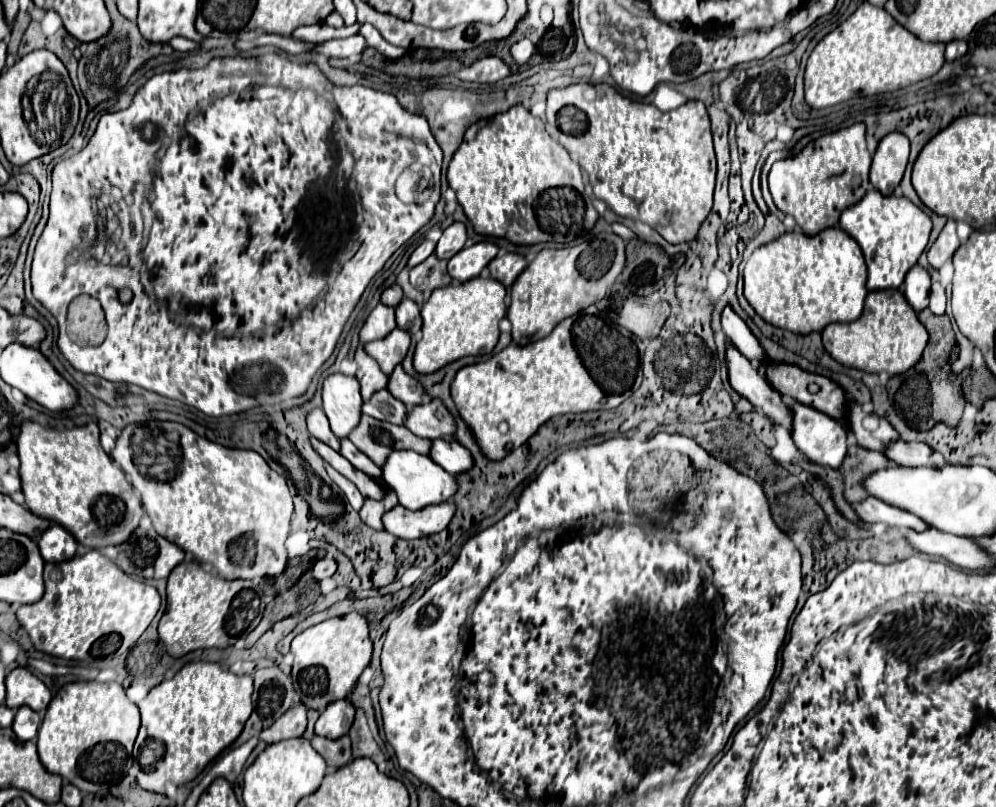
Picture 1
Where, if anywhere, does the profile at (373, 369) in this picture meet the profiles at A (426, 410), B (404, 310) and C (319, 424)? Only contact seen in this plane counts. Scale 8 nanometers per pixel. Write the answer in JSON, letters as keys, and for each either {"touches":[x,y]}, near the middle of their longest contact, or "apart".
{"A":"apart","B":"apart","C":"apart"}

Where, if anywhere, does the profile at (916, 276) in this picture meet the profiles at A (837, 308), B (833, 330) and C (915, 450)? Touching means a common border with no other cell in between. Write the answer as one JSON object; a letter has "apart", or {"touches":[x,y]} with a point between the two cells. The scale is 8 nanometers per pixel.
{"A":"apart","B":{"touches":[907,301]},"C":"apart"}

